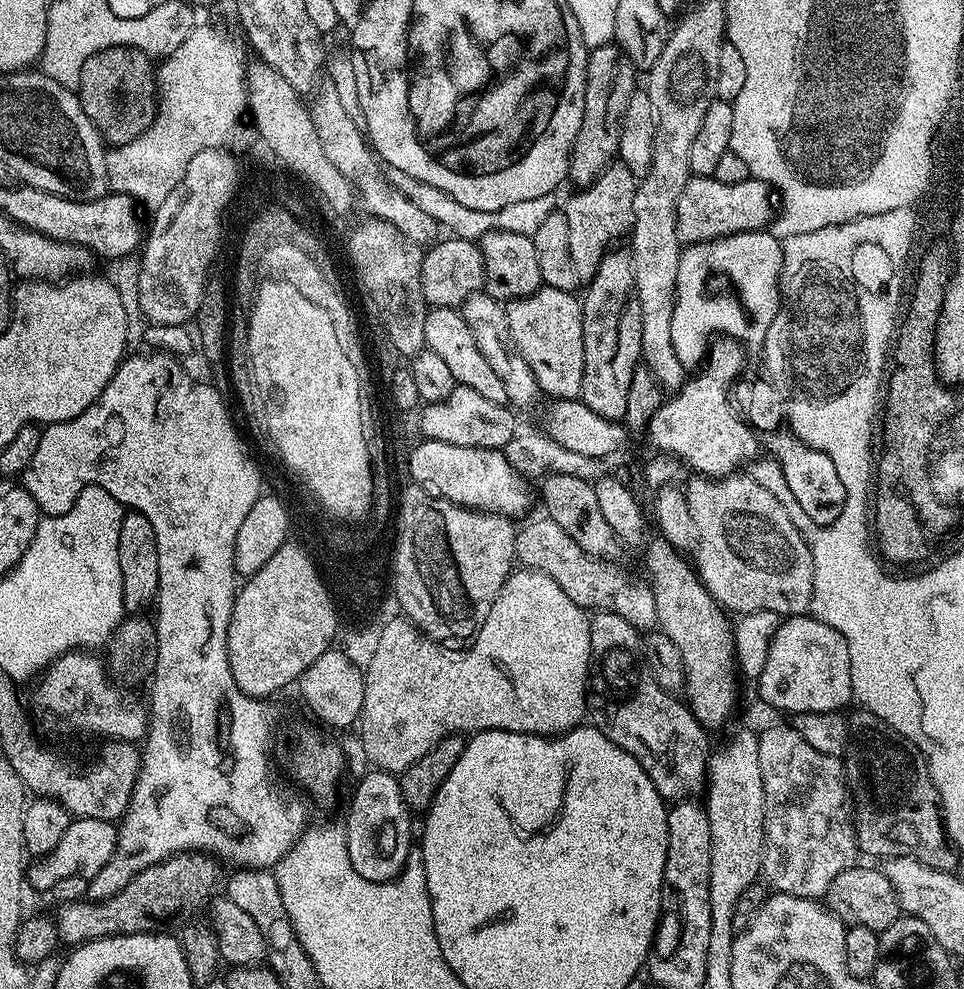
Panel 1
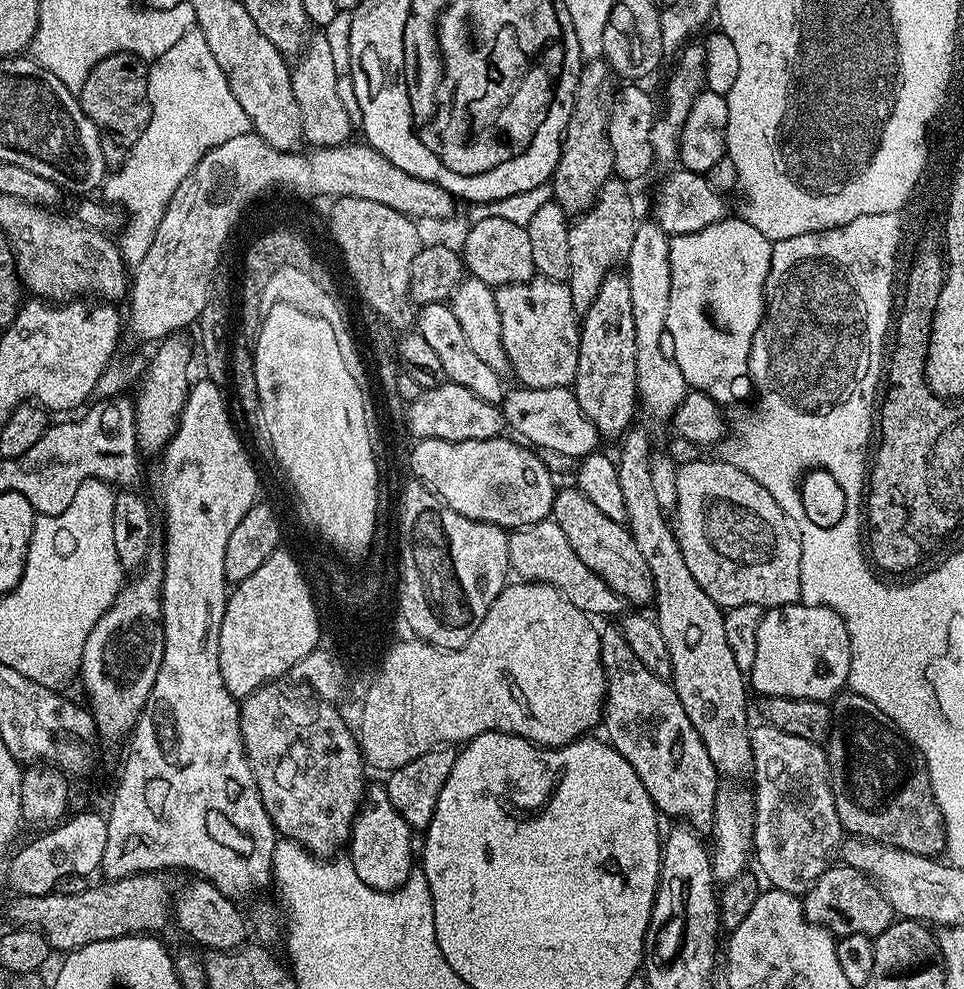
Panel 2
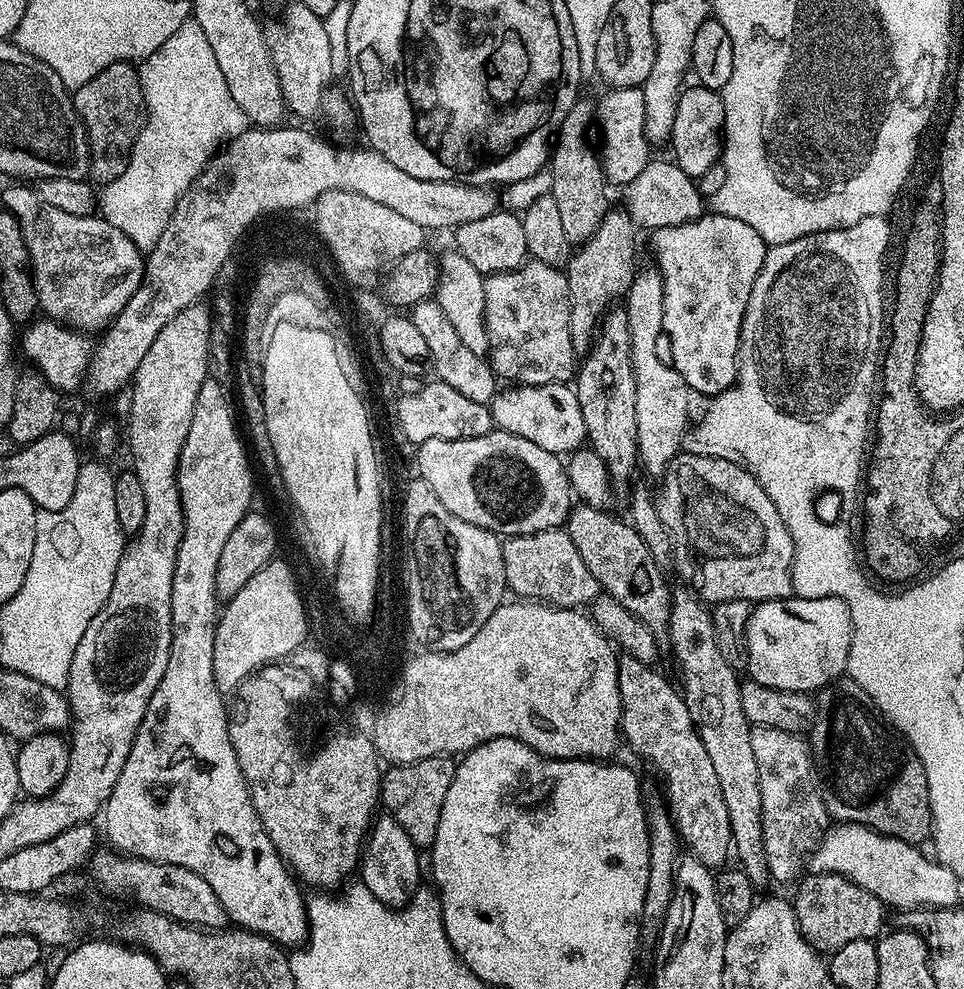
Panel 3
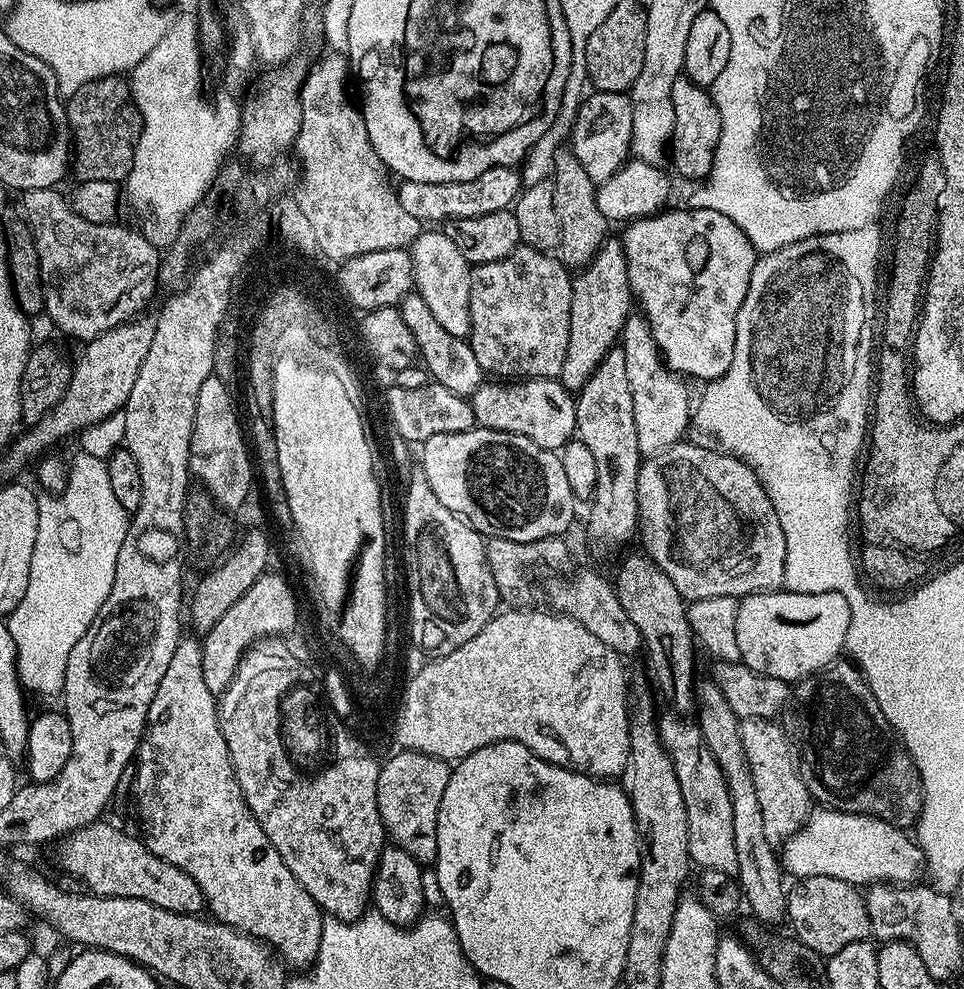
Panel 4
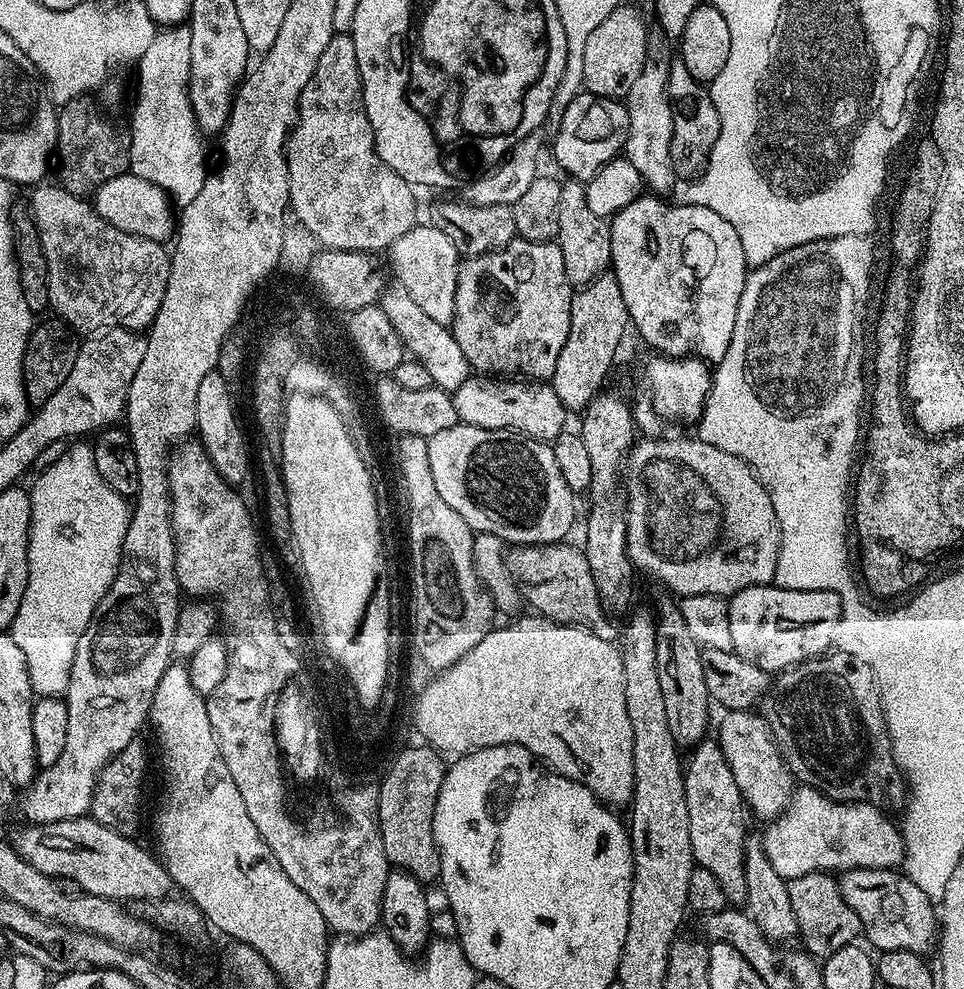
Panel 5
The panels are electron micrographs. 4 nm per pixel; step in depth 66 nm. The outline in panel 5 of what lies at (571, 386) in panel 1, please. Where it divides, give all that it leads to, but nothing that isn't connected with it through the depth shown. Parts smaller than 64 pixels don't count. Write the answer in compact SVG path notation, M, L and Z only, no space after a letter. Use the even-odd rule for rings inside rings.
M515 239L493 252L461 259L456 275L456 317L450 325L452 337L466 354L469 369L500 378L523 378L533 382L551 381L558 354L570 334L573 285L566 278L562 250L555 242Z

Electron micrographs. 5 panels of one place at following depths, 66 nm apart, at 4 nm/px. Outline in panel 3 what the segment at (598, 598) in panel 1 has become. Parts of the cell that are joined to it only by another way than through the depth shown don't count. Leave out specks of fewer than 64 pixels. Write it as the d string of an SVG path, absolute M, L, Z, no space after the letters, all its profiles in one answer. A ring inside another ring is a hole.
M563 527L507 537L501 548L504 583L513 597L547 602L558 608L579 609L591 605L601 595L600 584L586 568L578 546L574 546L570 534Z

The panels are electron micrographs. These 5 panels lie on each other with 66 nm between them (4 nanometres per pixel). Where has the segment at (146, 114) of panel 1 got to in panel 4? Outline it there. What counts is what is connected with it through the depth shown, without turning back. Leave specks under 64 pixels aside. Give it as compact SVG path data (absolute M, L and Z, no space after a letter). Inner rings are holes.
M123 75L103 76L67 97L68 127L74 141L70 168L77 181L90 179L127 181L134 150L142 130L138 106L132 100L132 85Z

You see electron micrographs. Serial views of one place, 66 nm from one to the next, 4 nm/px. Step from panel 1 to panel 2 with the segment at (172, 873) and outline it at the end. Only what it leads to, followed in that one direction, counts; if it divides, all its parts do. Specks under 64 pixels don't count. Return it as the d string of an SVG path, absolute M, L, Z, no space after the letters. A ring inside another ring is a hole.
M146 872L146 873L136 873L133 876L127 876L125 879L111 880L100 882L100 885L96 886L96 884L89 886L88 889L82 891L81 894L70 894L70 895L62 895L53 891L46 895L17 895L13 897L14 899L9 908L8 908L8 916L12 920L12 924L17 927L30 927L30 928L38 928L40 929L44 936L47 938L48 945L51 949L62 950L61 953L68 953L70 951L76 951L84 945L89 945L90 942L94 941L106 941L113 940L116 937L124 937L128 935L141 935L141 934L156 934L159 933L158 930L162 929L168 922L171 921L172 918L172 907L174 904L174 888L171 888L167 875L165 873L157 873L157 872Z

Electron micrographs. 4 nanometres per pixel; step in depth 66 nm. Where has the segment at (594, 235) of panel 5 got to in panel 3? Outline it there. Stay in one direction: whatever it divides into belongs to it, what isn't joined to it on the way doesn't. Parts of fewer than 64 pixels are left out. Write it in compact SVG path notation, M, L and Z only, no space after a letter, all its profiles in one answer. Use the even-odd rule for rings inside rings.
M577 98L574 106L562 118L560 127L550 148L550 171L553 174L551 195L558 205L562 227L566 230L569 245L579 246L598 230L602 218L610 211L608 192L604 179L604 167L595 147L588 145L588 127L593 127L596 118L596 104Z

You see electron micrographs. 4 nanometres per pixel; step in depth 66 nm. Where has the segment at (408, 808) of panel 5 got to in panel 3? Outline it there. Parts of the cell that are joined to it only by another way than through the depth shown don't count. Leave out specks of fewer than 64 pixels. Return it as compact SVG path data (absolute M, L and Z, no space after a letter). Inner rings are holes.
M421 756L418 762L389 767L380 781L380 804L387 815L402 826L416 844L417 849L431 849L438 834L438 818L442 818L442 802L446 802L446 790L454 782L457 761L453 757L443 760L440 756Z

